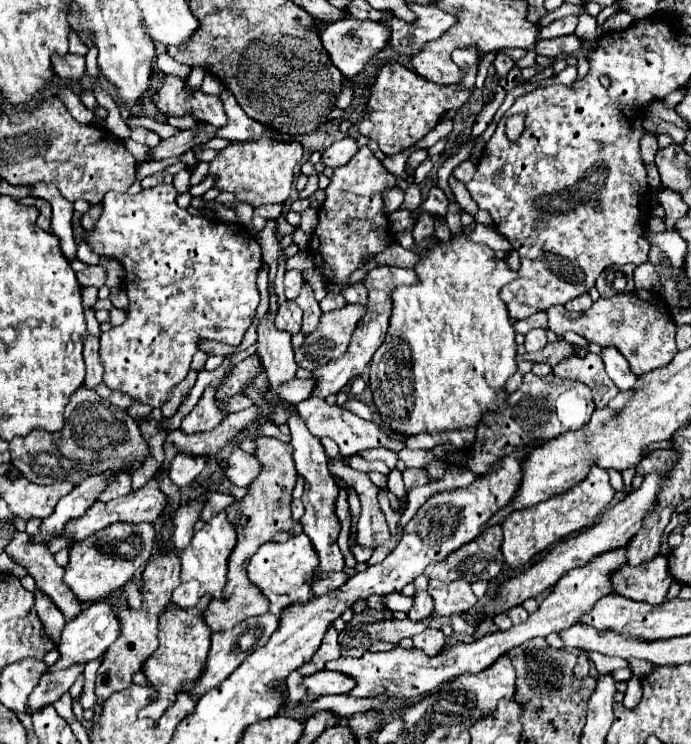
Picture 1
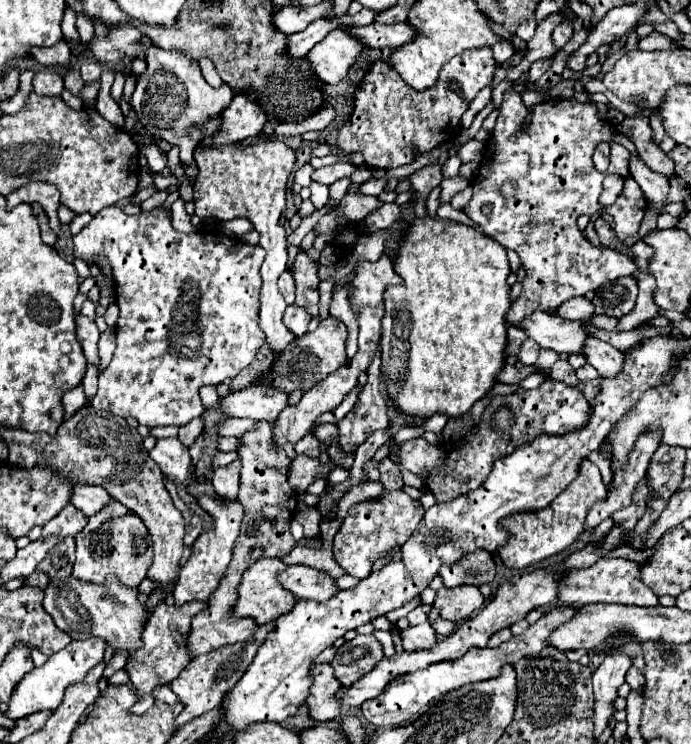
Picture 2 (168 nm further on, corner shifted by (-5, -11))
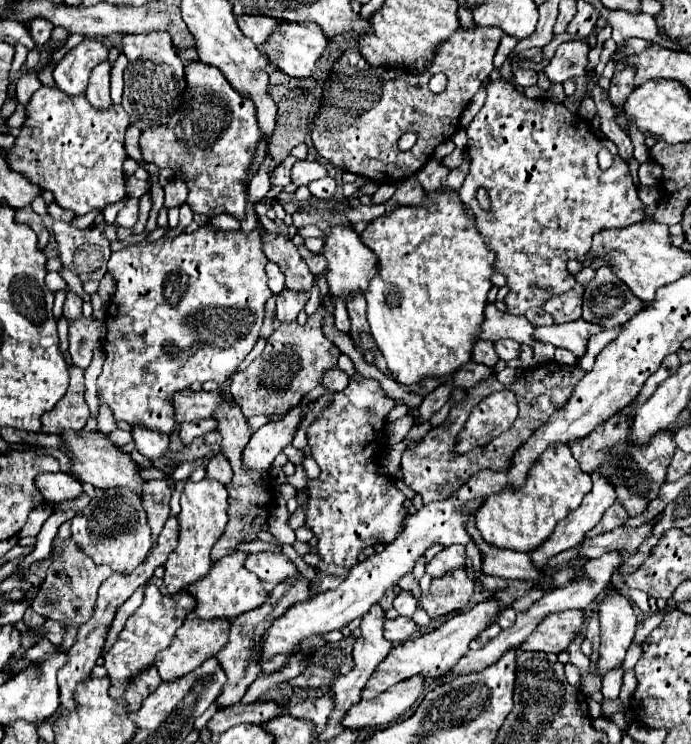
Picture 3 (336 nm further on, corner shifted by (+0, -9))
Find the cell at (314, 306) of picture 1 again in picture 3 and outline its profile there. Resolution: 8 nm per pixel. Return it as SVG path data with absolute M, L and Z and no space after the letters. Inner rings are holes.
M267 232L263 240L265 240L263 242L263 252L285 274L287 290L293 290L293 292L311 290L313 274L311 274L305 258L301 258L297 246L281 234L269 234Z

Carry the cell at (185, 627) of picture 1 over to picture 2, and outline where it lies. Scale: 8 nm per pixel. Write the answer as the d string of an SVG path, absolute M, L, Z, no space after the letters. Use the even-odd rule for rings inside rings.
M192 600L180 608L172 606L170 602L160 602L146 620L146 626L142 630L142 648L136 650L124 670L128 672L130 684L134 686L134 690L138 692L138 704L136 704L136 712L146 712L152 706L152 690L156 686L162 684L170 684L170 680L174 680L174 676L178 676L178 672L182 672L182 668L186 668L186 664L190 664L190 656L188 656L188 648L186 648L186 636L190 630L190 622L192 618L202 612L206 608L206 602L198 602ZM148 698L148 702L144 700Z

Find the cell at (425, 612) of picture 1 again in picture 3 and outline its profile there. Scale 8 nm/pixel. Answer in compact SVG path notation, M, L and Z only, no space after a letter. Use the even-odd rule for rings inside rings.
M399 592L399 596L395 598L395 602L393 602L393 608L401 614L401 616L413 616L415 614L415 610L417 610L417 600L413 598L413 594L411 592Z

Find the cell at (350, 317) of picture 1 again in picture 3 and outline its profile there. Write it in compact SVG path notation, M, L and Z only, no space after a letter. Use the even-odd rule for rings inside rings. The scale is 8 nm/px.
M321 306L309 316L305 326L297 322L279 324L269 336L261 356L257 356L247 370L231 376L231 394L241 406L245 418L255 414L285 414L291 406L297 406L307 392L321 384L327 370L337 368L339 348L323 334L323 318L327 310Z

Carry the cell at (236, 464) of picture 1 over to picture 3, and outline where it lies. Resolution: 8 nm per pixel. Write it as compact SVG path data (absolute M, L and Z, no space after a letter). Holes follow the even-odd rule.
M215 454L207 466L207 476L211 480L219 480L221 484L229 484L231 478L233 478L233 472L231 472L231 464L229 460L223 456L223 454Z

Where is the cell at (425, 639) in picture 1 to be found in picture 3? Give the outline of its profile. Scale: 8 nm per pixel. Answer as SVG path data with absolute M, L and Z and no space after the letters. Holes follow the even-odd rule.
M397 616L395 620L387 620L383 630L385 630L385 638L389 642L405 642L409 638L415 638L419 632L417 624L405 616Z

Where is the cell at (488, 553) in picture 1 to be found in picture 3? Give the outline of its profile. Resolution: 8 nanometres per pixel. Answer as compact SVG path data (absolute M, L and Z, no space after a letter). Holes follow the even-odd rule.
M453 544L449 548L443 548L431 560L431 564L427 564L427 574L431 574L431 578L441 578L445 576L449 570L455 570L457 566L467 566L467 554L465 554L465 546L461 544Z

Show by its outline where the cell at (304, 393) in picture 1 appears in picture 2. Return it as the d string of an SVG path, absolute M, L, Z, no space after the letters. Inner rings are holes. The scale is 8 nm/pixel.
M250 386L220 398L220 412L228 418L274 422L286 408L286 394L270 386Z

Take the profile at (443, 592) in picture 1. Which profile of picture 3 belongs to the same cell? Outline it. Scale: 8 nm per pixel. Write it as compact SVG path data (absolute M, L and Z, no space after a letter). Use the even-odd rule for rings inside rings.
M459 568L443 578L435 578L431 582L429 594L421 596L419 604L431 618L441 618L445 614L463 610L473 596L473 586L475 584L469 580L467 572Z

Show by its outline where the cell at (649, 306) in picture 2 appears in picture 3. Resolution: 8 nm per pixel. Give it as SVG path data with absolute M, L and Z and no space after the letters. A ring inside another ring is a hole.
M579 318L579 320L569 322L569 324L537 326L535 338L541 342L549 342L557 348L571 350L577 358L583 358L587 354L587 340L602 330L601 326L593 326L592 323Z

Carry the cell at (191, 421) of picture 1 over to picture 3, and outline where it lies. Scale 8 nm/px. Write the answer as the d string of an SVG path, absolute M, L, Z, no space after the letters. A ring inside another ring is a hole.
M181 480L176 485L175 491L172 493L171 500L170 500L170 515L178 515L181 507L180 507L180 497L183 492L183 488L185 488L185 480Z

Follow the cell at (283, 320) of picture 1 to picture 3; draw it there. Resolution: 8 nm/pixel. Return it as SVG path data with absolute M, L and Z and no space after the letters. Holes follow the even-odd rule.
M283 290L277 296L277 320L279 322L295 322L299 312L305 308L309 300L309 292L291 292Z

